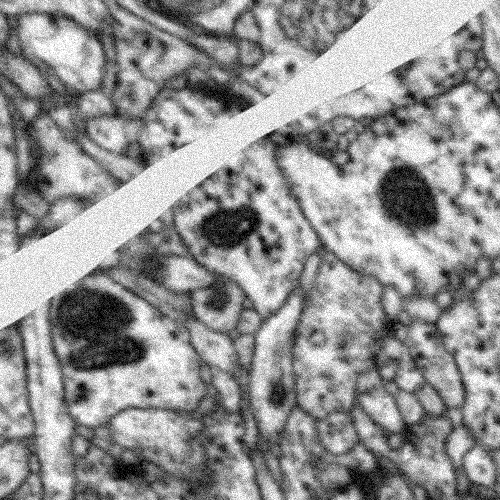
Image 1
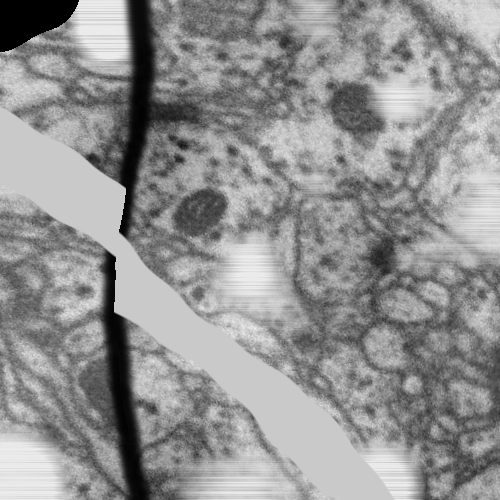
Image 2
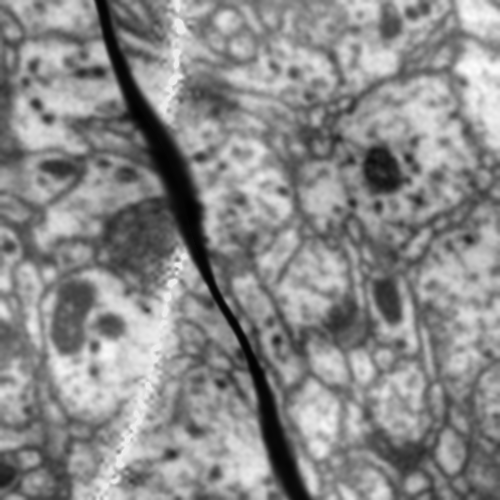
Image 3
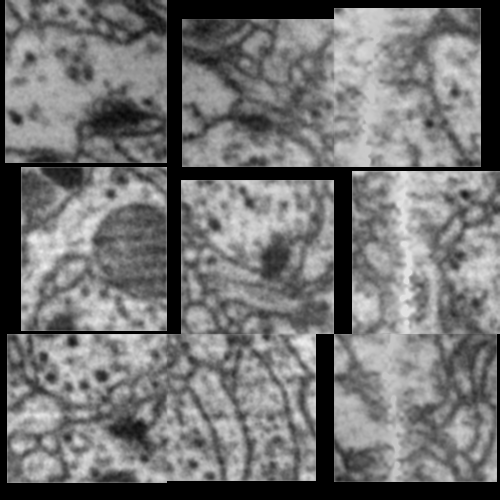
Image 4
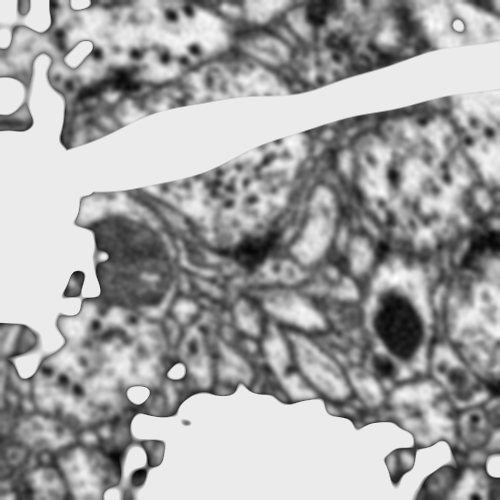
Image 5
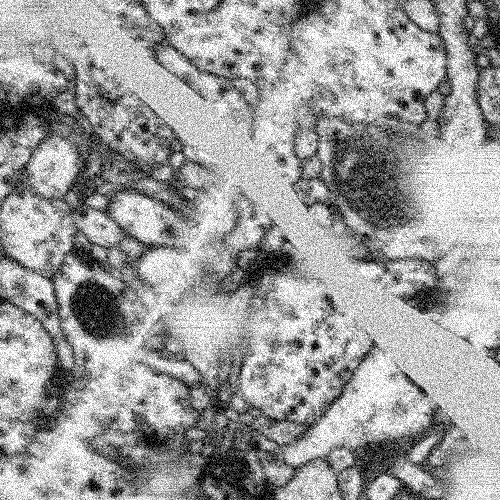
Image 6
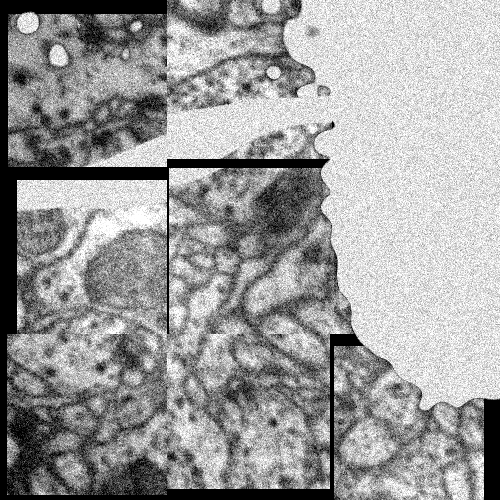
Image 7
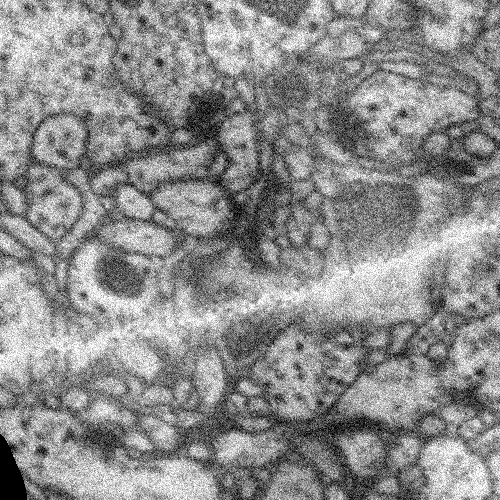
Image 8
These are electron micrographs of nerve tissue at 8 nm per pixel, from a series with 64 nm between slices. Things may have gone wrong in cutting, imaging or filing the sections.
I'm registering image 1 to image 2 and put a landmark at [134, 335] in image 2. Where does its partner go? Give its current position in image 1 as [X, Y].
[175, 306]

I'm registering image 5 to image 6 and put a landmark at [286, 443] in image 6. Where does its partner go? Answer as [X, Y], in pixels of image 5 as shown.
[282, 44]

